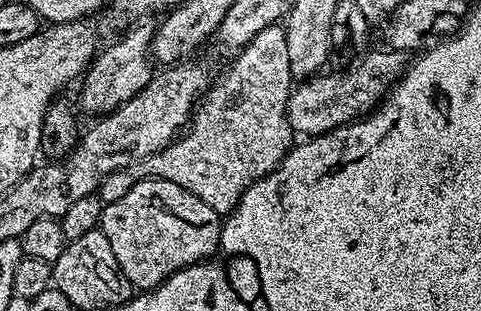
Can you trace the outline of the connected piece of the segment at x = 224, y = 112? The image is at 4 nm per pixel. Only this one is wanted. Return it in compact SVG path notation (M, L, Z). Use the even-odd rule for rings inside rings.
M278 23L259 31L229 65L229 70L221 78L214 80L200 98L187 128L176 141L172 141L163 151L147 155L147 159L131 163L119 171L111 171L103 179L99 197L105 205L115 203L115 199L127 195L135 183L151 179L167 179L167 183L179 183L183 191L203 199L207 207L217 213L229 215L236 210L241 197L259 179L268 173L274 173L277 165L289 154L295 144L295 134L289 126L289 94L295 88L295 79L291 75L291 58L287 56L287 35L284 24Z

